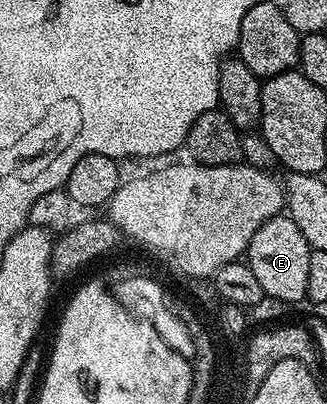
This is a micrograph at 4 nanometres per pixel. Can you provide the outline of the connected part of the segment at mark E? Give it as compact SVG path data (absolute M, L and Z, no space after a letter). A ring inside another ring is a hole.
M281 213L256 230L248 242L246 262L254 277L258 277L258 285L262 285L265 296L300 305L306 299L306 276L310 270L311 252L301 230L287 213Z

